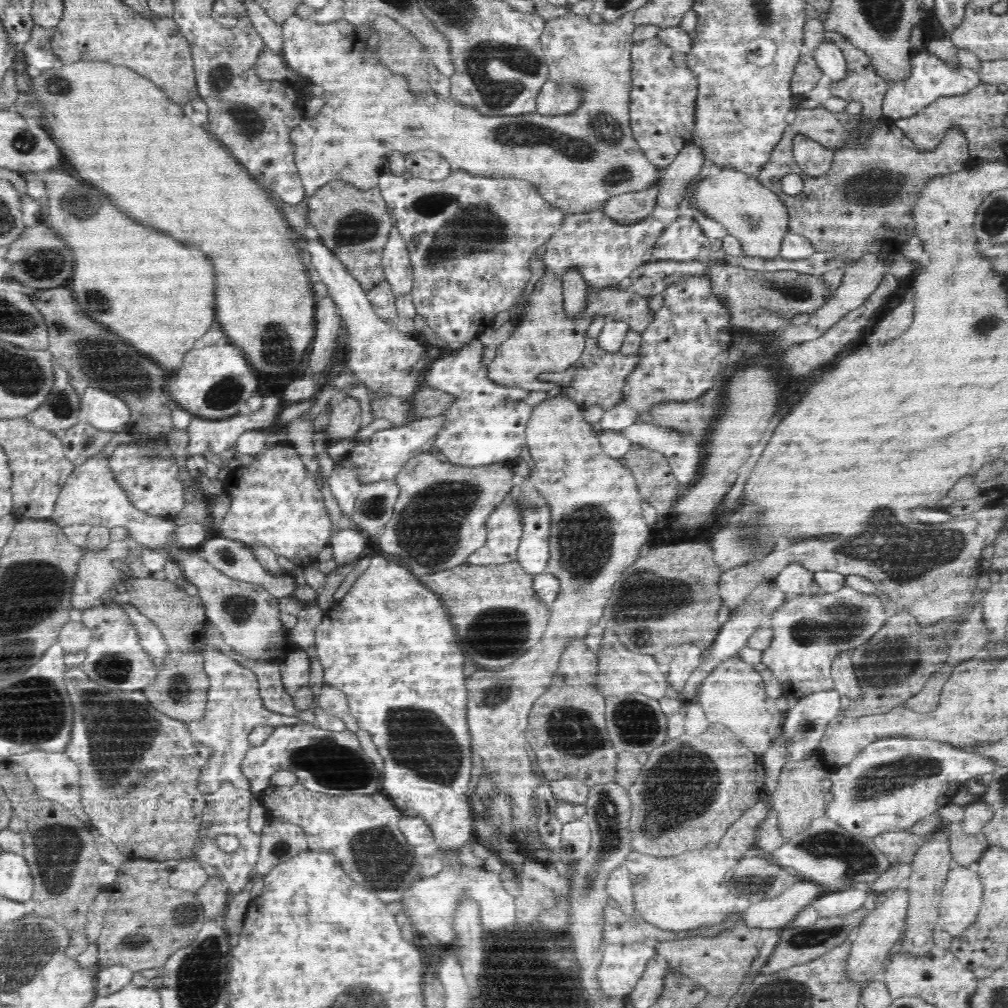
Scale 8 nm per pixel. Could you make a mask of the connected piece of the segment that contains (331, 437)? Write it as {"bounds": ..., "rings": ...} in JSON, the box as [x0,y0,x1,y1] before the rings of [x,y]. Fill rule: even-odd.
{"bounds":[325,397,362,442],"rings":[[[347,397],[331,411],[330,424],[325,430],[328,442],[354,438],[362,426],[359,400]]]}

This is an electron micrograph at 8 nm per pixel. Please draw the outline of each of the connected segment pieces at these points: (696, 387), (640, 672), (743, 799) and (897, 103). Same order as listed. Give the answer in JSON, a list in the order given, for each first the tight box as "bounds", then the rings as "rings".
[{"bounds":[599,275,739,430],"rings":[[[694,275],[663,290],[662,308],[655,312],[650,326],[641,332],[639,361],[626,377],[622,402],[606,411],[599,426],[602,430],[620,430],[633,426],[639,415],[654,406],[670,402],[689,402],[716,386],[716,376],[739,355],[730,352],[734,327],[724,301],[712,291],[708,275]]]},{"bounds":[598,630,666,698],"rings":[[[606,630],[604,640],[602,640],[602,654],[598,656],[600,662],[600,674],[598,674],[598,686],[602,690],[604,696],[620,695],[640,692],[650,698],[662,698],[666,696],[666,676],[660,672],[658,662],[652,656],[638,656],[630,650],[626,650],[626,646],[622,646],[616,638],[616,634],[612,630]]]},{"bounds":[626,724,766,856],"rings":[[[712,724],[702,736],[680,736],[654,748],[638,780],[626,788],[632,803],[632,850],[650,856],[674,856],[720,840],[742,812],[766,790],[762,762],[726,728]]]},{"bounds":[881,53,983,121],"rings":[[[929,53],[914,54],[912,70],[910,71],[912,71],[912,74],[906,80],[900,80],[900,82],[889,85],[881,108],[883,118],[895,121],[899,118],[914,116],[941,96],[961,95],[983,82],[980,80],[978,73],[972,69],[963,67],[960,64],[958,66],[948,65],[936,55]]]}]

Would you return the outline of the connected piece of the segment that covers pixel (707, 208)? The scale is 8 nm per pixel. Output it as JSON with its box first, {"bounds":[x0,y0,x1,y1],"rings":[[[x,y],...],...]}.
{"bounds":[684,168,789,257],"rings":[[[719,168],[704,179],[694,178],[684,193],[692,195],[693,209],[700,209],[722,223],[729,234],[740,241],[746,256],[778,257],[782,238],[789,231],[789,212],[774,191],[760,183],[758,178],[733,168]]]}

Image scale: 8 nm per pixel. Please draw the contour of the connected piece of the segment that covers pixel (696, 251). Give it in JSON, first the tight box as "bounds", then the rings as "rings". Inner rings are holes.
{"bounds":[652,216,712,261],"rings":[[[677,216],[664,227],[652,254],[658,261],[712,258],[710,240],[694,218]]]}

